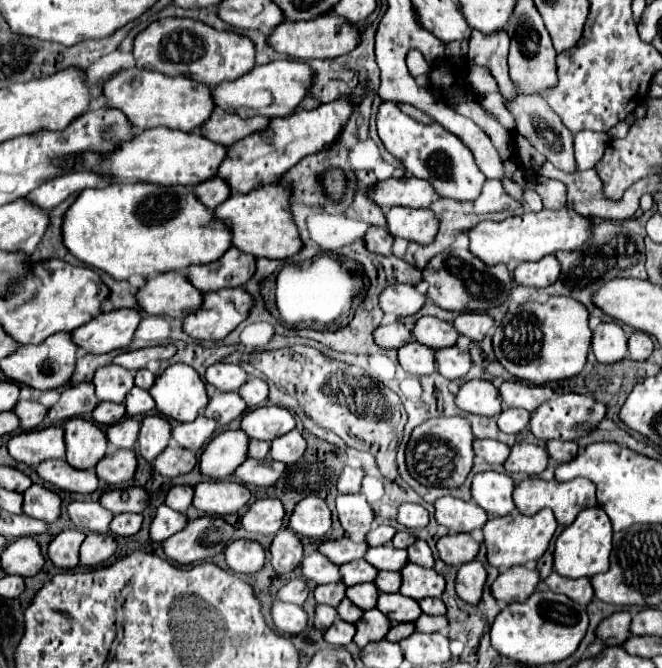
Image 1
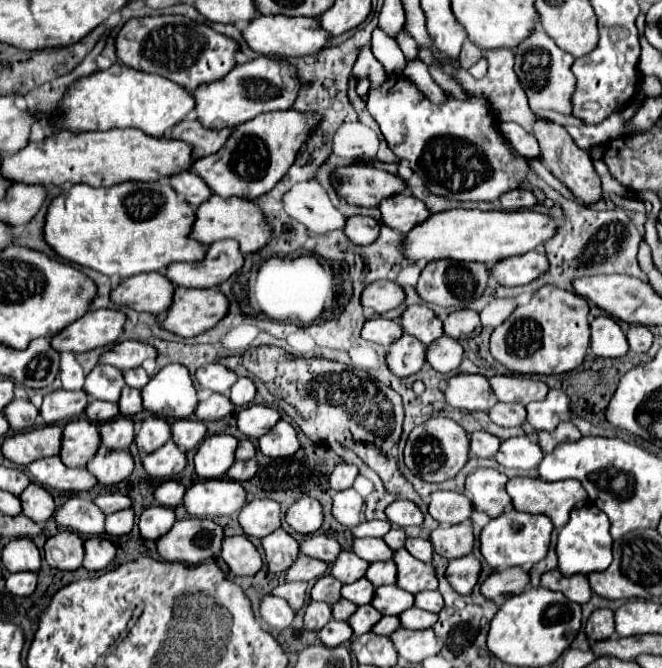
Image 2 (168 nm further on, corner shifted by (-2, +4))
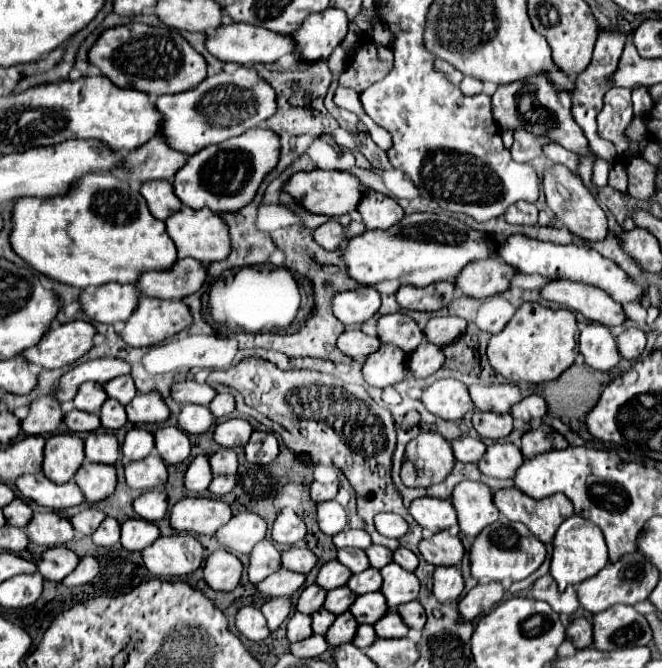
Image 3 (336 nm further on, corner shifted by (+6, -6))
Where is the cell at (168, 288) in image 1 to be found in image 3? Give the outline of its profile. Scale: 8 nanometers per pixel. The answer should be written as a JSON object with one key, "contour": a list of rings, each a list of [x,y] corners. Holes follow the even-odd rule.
{"contour":[[[106,283],[94,295],[82,293],[80,305],[92,321],[120,327],[138,307],[138,299],[140,295],[134,285]]]}

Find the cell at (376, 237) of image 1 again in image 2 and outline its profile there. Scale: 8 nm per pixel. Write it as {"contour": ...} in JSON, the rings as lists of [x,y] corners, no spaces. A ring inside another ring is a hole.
{"contour":[[[354,215],[354,217],[348,217],[346,225],[344,225],[344,235],[356,245],[374,243],[378,237],[378,231],[380,231],[380,225],[372,217]]]}

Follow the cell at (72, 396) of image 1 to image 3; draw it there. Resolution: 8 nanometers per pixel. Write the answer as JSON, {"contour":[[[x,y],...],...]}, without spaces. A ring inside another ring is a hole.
{"contour":[[[44,395],[32,401],[28,417],[22,421],[22,431],[26,435],[52,435],[62,425],[64,411],[56,397]]]}

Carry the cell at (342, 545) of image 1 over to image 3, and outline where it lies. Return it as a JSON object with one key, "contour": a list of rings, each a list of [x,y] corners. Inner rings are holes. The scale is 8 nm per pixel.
{"contour":[[[290,547],[282,553],[282,565],[296,573],[310,573],[318,563],[318,557],[308,547]]]}

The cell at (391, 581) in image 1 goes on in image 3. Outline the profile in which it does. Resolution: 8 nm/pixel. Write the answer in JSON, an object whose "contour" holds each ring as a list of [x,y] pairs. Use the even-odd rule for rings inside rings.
{"contour":[[[366,569],[358,575],[352,575],[350,581],[346,583],[356,595],[366,595],[366,593],[374,593],[374,591],[380,591],[382,587],[382,577],[380,577],[380,571],[378,569]]]}

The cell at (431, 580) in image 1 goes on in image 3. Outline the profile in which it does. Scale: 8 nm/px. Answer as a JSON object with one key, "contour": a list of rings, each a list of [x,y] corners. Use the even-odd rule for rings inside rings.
{"contour":[[[388,563],[380,569],[382,573],[382,595],[386,597],[388,607],[398,607],[402,603],[414,601],[420,593],[420,581],[414,573],[398,567],[398,563]]]}

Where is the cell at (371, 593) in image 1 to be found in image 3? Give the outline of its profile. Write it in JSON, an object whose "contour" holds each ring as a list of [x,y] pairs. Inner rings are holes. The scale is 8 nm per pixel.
{"contour":[[[338,587],[338,589],[334,589],[334,591],[328,593],[324,609],[332,611],[334,615],[342,615],[342,611],[350,609],[350,603],[354,603],[356,597],[358,595],[354,595],[354,591],[350,591],[348,587]]]}

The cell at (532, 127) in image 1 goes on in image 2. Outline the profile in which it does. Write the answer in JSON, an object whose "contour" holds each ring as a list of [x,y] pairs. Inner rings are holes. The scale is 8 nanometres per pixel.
{"contour":[[[540,121],[536,127],[534,127],[534,135],[540,143],[540,155],[542,155],[542,161],[544,165],[552,171],[552,175],[556,179],[560,179],[568,189],[570,193],[580,199],[584,205],[592,205],[592,203],[598,203],[602,199],[602,189],[600,189],[600,177],[598,173],[594,171],[594,165],[592,165],[592,159],[588,157],[588,151],[584,149],[578,149],[574,145],[574,141],[570,141],[568,133],[564,127],[560,125],[550,125],[546,121]]]}

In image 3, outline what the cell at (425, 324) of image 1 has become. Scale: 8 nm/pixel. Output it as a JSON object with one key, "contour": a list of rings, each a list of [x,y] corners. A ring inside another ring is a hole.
{"contour":[[[392,313],[378,319],[378,337],[382,343],[394,343],[406,353],[412,353],[414,347],[424,339],[418,323],[406,313]]]}

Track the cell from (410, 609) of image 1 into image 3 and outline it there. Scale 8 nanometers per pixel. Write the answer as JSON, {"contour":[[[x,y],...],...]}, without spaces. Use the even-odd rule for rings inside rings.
{"contour":[[[366,593],[350,607],[350,613],[356,617],[356,621],[366,625],[374,625],[378,619],[382,619],[382,615],[386,615],[386,611],[386,599],[382,599],[380,593]]]}

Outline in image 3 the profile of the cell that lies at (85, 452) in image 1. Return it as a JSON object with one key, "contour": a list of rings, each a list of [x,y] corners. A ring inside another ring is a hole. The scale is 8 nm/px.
{"contour":[[[52,435],[44,449],[44,475],[54,483],[66,483],[82,465],[82,439],[78,435]]]}

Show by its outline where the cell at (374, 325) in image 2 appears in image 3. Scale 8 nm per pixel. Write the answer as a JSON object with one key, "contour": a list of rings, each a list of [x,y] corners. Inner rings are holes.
{"contour":[[[350,329],[350,331],[344,331],[338,339],[338,349],[342,353],[346,353],[348,357],[352,359],[362,359],[362,357],[368,357],[370,353],[376,351],[376,347],[380,347],[380,339],[378,337],[372,337],[372,335],[366,335],[362,333],[360,329]]]}

